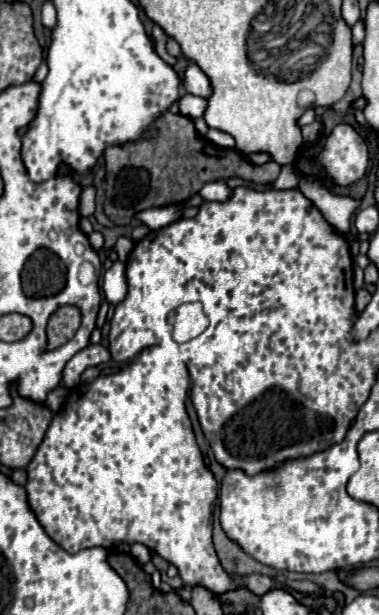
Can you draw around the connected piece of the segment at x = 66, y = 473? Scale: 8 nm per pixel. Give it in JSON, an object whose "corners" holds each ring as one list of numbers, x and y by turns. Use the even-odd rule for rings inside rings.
{"corners":[[152,345,118,373,102,375,70,391,64,407,54,413,44,441,30,461,30,469,26,467,28,479,24,489,28,505,48,537,68,553,78,553,86,547,108,549,118,543,142,543,176,565,180,577,190,587,204,585,218,595,238,585,248,585,256,595,264,595,272,587,270,577,230,577,220,567,212,547,212,513,218,501,218,481,204,463,186,411,188,389,190,377,178,347]]}

